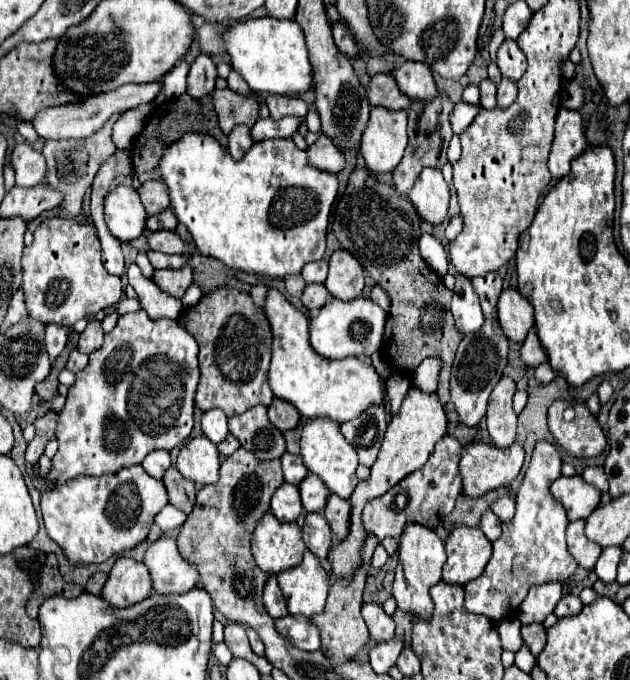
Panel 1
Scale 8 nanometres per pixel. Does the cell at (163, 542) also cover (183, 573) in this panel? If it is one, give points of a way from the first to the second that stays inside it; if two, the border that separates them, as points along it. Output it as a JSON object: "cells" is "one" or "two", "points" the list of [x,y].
{"cells":"one","points":[[169,558]]}

